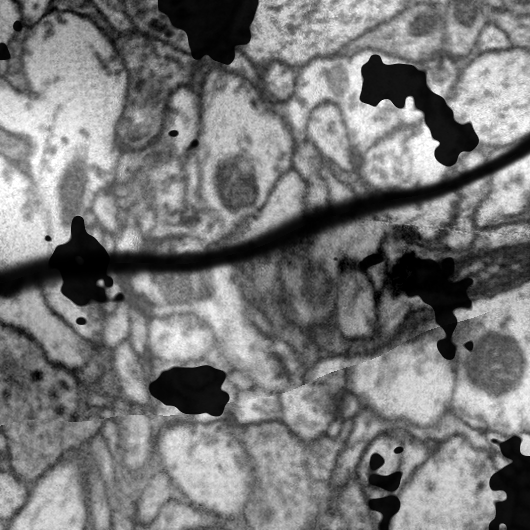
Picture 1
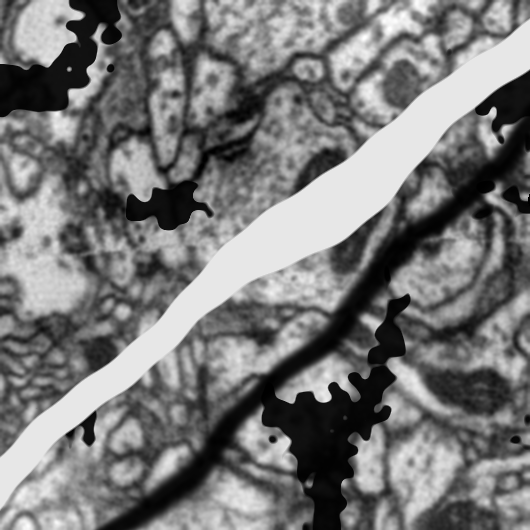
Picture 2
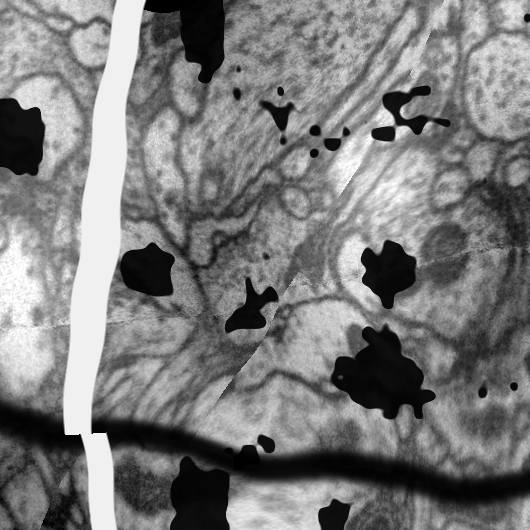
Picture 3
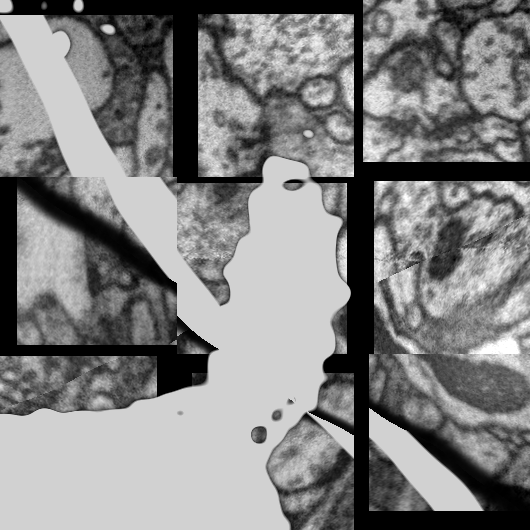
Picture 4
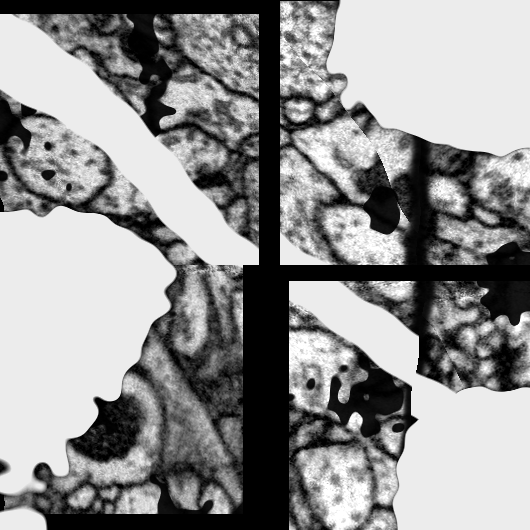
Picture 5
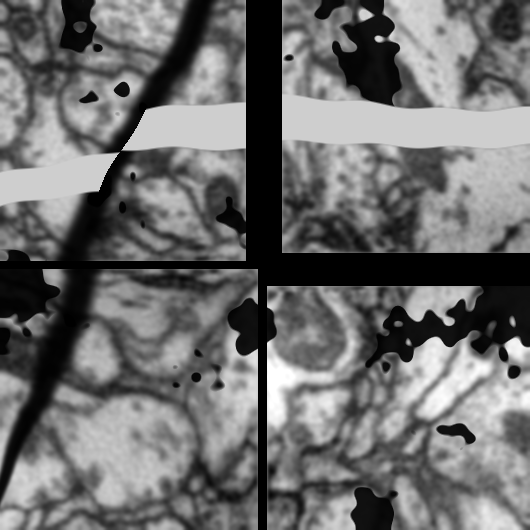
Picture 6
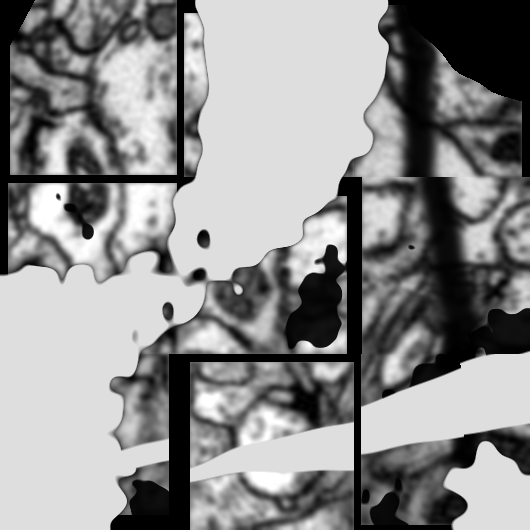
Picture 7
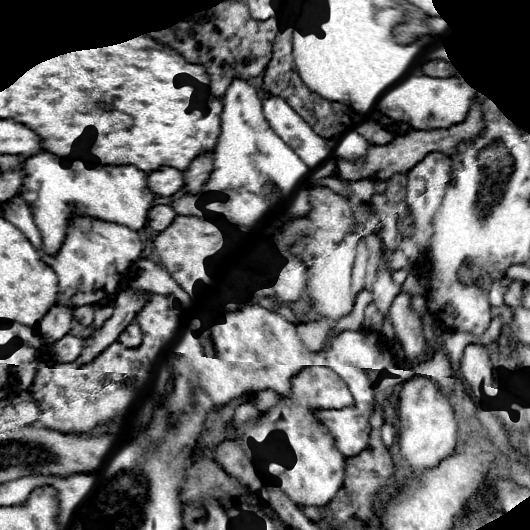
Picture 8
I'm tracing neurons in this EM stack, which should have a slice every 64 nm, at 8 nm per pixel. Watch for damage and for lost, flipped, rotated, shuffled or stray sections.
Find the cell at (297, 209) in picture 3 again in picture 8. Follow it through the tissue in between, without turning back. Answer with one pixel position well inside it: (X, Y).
(161, 218)

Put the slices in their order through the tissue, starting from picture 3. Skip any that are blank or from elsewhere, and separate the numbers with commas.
3, 2, 4, 8, 5, 7, 1, 6

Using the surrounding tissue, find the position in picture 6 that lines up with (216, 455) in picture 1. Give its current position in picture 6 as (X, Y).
(331, 517)

